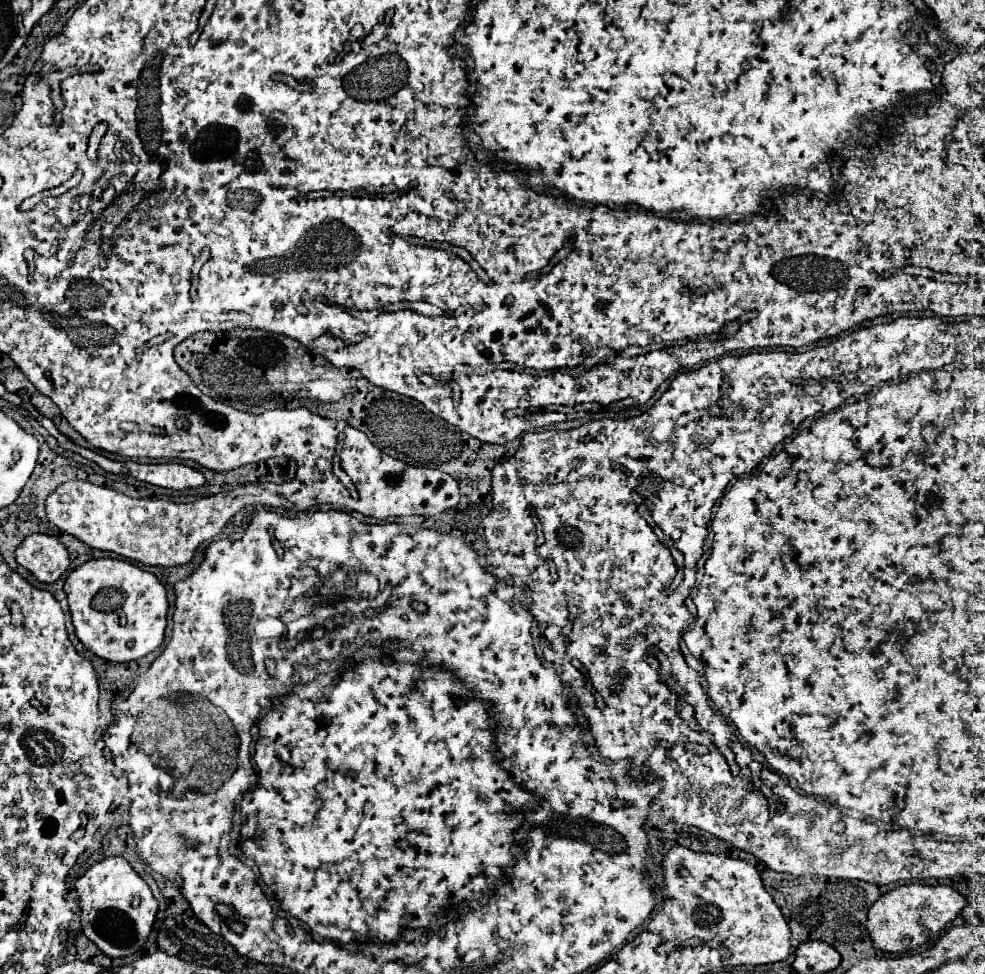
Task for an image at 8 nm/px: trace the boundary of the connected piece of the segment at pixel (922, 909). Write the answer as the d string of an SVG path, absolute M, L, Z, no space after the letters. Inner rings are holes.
M908 884L898 886L868 910L868 932L878 950L884 952L908 952L918 946L930 942L930 938L938 936L956 916L960 916L966 908L968 900L950 886L924 886L924 884Z

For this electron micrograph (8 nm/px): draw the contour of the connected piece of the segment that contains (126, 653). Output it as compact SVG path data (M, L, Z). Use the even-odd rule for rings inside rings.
M118 558L90 560L70 572L64 584L76 636L86 650L110 662L138 660L164 642L168 598L162 582L148 570Z

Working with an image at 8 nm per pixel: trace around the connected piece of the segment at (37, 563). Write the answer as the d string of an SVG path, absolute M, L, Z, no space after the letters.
M48 534L26 536L16 548L16 562L46 584L56 582L70 566L66 546Z

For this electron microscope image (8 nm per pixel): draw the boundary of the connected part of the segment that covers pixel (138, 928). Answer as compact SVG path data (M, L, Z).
M112 856L112 858L104 858L102 862L90 866L88 872L76 880L76 890L80 894L82 930L108 958L132 956L144 946L144 942L148 940L148 936L152 932L154 920L156 920L158 902L152 896L152 890L148 888L148 884L138 876L138 872L130 866L130 862L126 858Z

